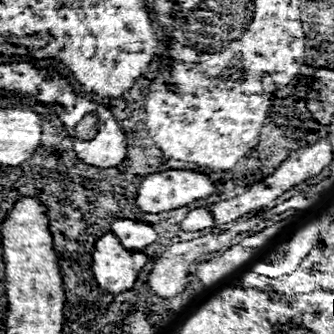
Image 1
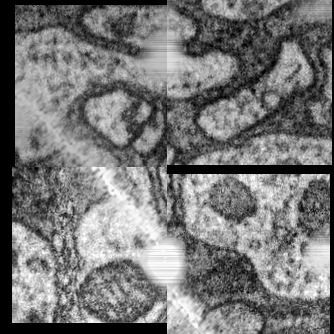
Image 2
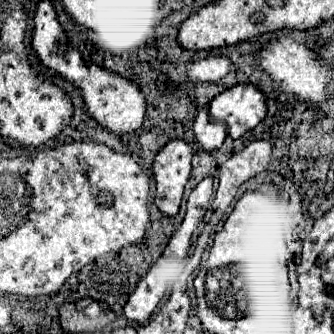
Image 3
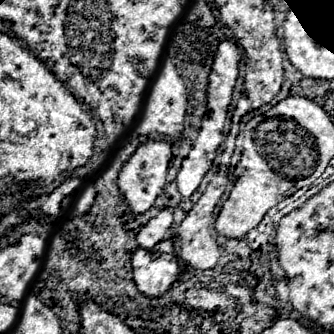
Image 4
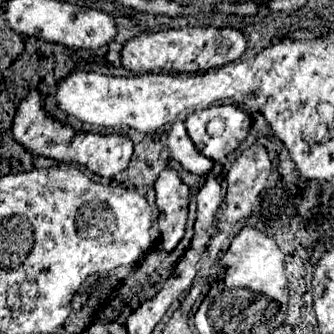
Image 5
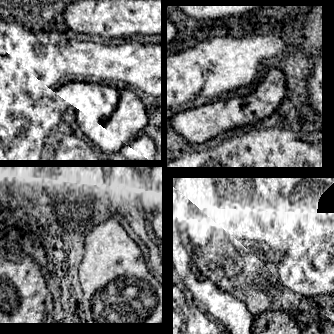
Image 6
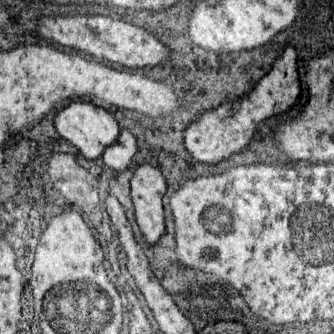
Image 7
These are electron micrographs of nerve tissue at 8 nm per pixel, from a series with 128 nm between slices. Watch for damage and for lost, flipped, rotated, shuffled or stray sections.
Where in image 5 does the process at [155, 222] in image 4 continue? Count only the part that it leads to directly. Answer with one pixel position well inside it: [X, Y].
[180, 147]

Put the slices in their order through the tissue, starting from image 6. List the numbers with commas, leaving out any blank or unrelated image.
6, 5, 2, 7, 3, 1, 4

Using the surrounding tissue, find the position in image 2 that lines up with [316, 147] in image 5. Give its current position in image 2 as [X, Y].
[47, 143]

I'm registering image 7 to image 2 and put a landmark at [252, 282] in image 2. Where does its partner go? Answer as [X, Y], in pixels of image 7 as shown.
[241, 305]

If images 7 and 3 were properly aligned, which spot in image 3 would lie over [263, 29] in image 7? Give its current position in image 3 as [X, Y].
[62, 6]

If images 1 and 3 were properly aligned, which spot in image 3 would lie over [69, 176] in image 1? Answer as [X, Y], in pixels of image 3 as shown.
[168, 69]

